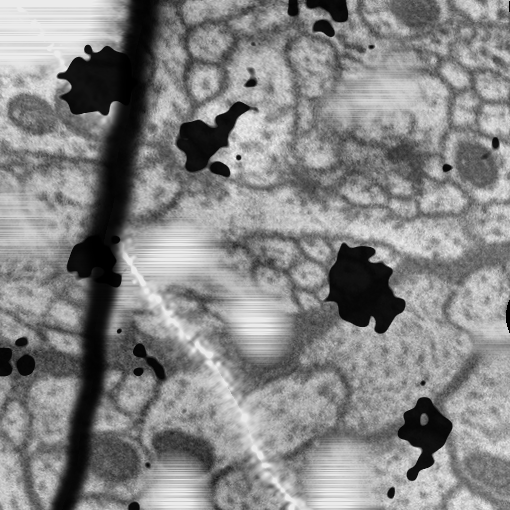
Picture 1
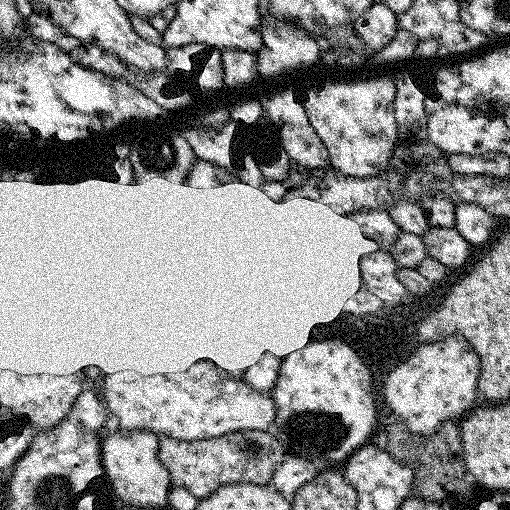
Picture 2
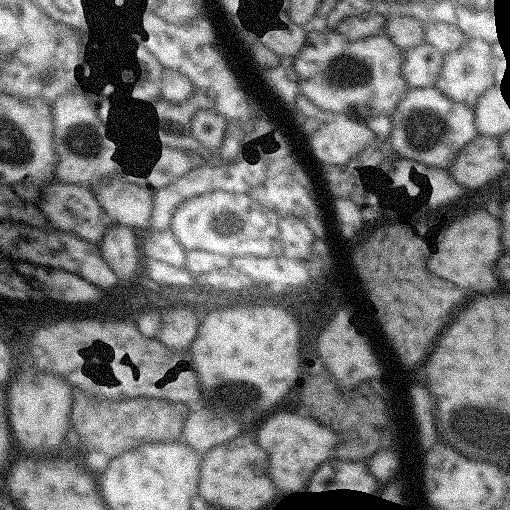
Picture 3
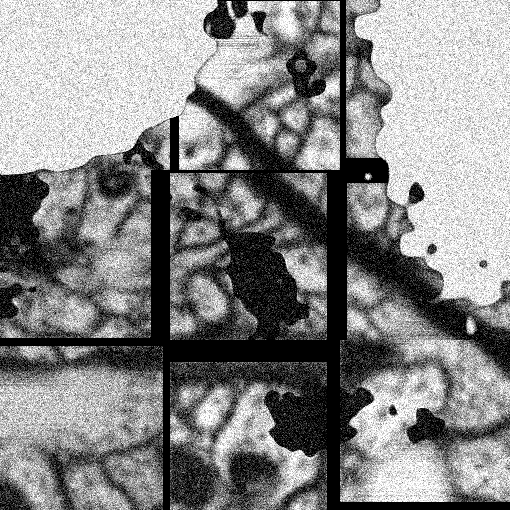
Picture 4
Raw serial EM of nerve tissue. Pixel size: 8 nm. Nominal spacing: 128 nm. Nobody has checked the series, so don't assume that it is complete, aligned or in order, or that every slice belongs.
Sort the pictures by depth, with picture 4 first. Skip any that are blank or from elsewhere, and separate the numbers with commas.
4, 1, 2, 3

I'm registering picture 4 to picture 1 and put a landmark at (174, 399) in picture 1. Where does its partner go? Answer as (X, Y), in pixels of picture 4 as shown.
(250, 405)

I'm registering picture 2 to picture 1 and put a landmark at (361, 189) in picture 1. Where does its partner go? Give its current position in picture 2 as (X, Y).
(461, 156)

